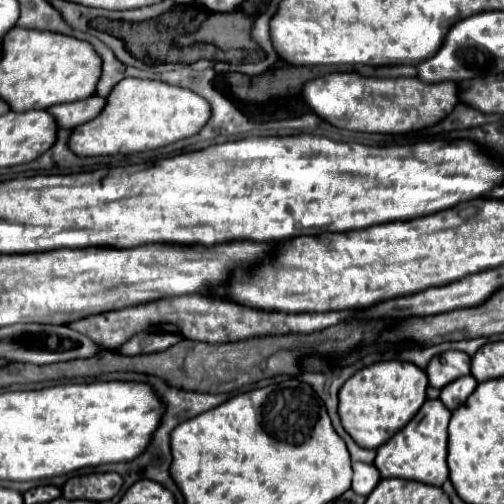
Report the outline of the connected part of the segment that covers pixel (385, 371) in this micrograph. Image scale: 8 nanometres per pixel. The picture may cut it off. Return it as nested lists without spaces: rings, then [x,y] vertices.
[[[380,361],[354,373],[340,391],[340,419],[346,433],[366,449],[378,449],[396,435],[424,405],[428,389],[426,373],[408,361]]]

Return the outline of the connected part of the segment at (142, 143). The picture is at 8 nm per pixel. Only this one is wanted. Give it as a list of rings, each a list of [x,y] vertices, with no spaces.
[[[126,77],[108,95],[106,107],[100,115],[74,129],[70,137],[70,147],[82,157],[116,153],[128,155],[148,149],[160,149],[174,141],[196,135],[208,123],[210,117],[210,103],[190,89],[176,87],[164,81]]]

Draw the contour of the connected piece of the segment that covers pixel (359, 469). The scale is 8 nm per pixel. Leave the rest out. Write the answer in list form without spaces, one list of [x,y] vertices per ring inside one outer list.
[[[354,463],[352,469],[354,469],[354,479],[352,479],[354,493],[358,493],[358,495],[370,495],[372,489],[380,481],[378,469],[374,465],[368,465],[368,463]]]

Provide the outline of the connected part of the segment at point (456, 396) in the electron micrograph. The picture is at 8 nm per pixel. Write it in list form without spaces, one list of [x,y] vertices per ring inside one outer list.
[[[466,375],[466,377],[462,377],[462,379],[456,379],[454,383],[450,383],[450,385],[446,385],[444,389],[442,389],[442,393],[440,393],[440,401],[450,409],[450,411],[454,411],[456,407],[460,407],[468,397],[470,397],[470,393],[476,389],[476,379],[472,377],[472,375]]]

